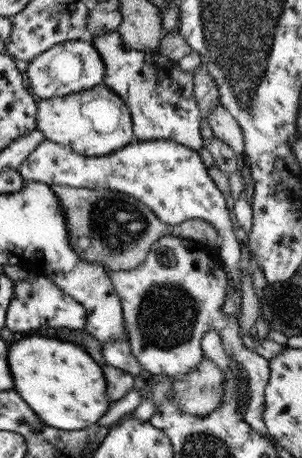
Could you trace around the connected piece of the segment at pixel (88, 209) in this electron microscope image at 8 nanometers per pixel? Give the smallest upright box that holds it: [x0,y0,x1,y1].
[51,184,219,273]

